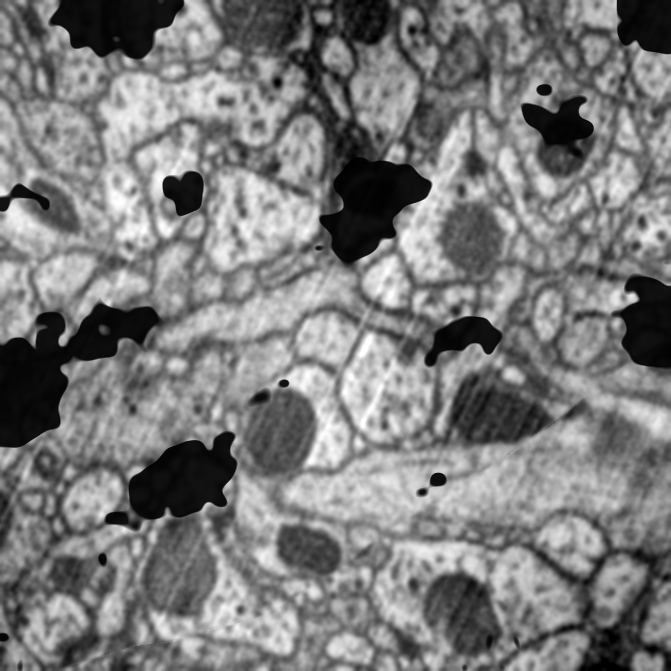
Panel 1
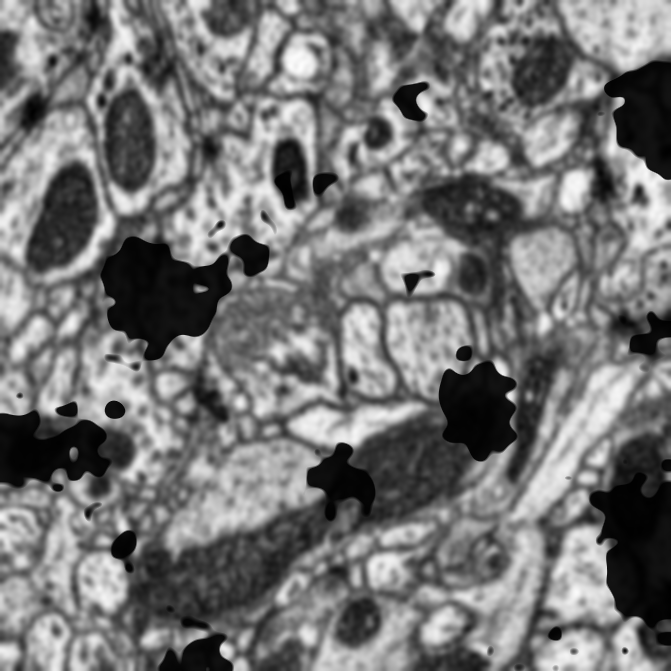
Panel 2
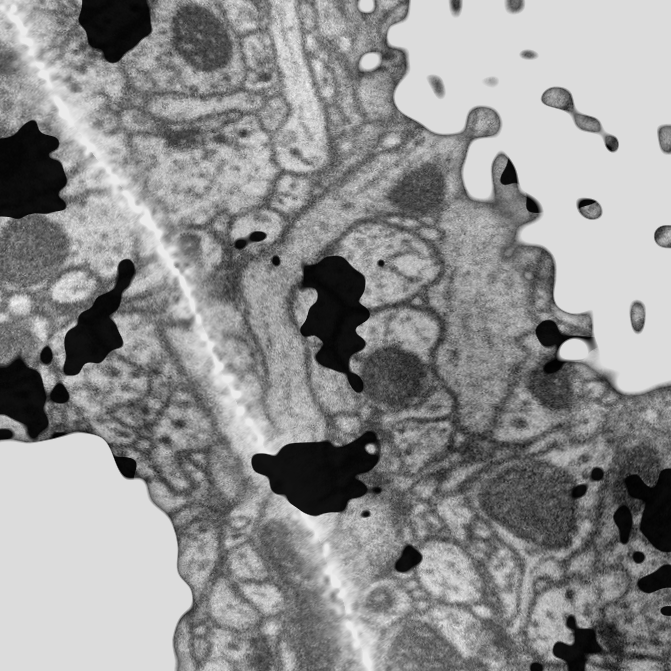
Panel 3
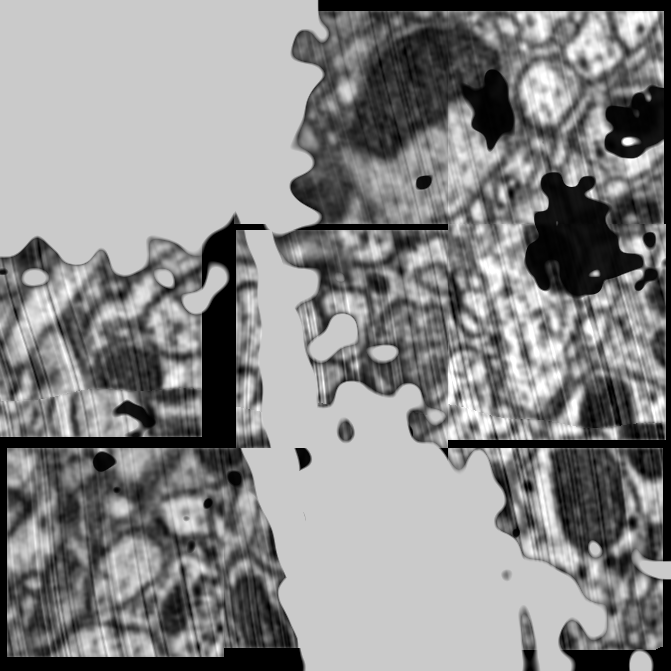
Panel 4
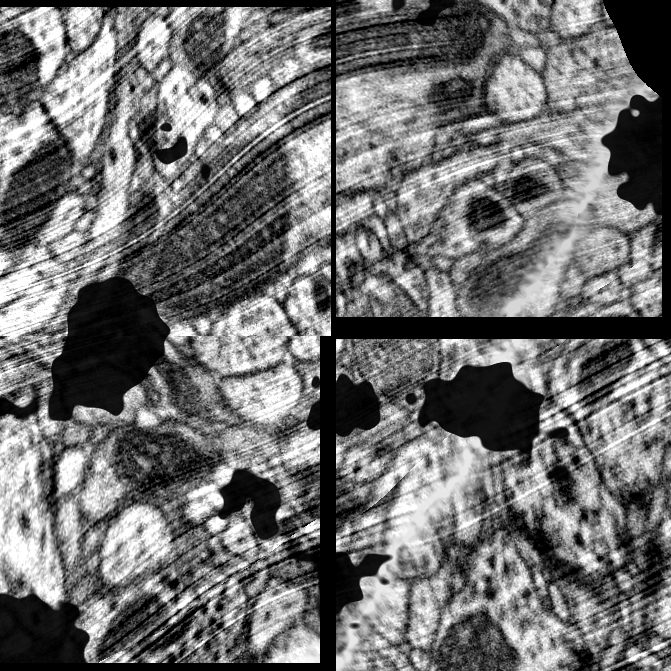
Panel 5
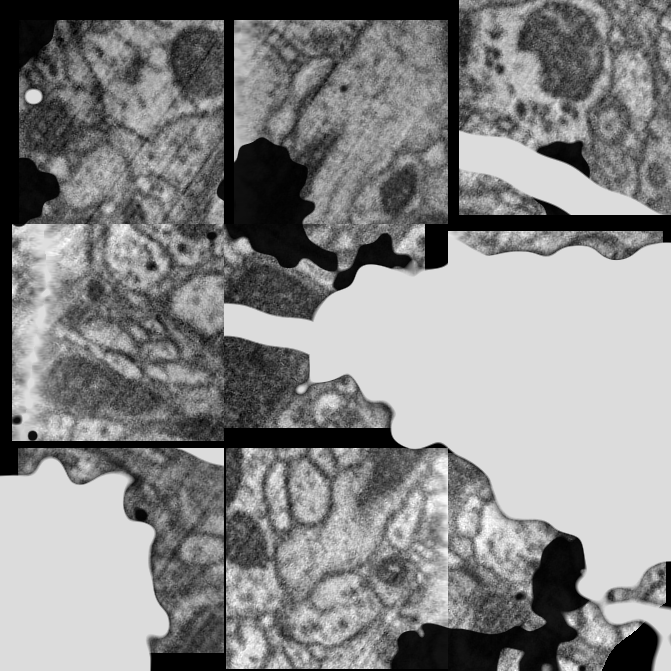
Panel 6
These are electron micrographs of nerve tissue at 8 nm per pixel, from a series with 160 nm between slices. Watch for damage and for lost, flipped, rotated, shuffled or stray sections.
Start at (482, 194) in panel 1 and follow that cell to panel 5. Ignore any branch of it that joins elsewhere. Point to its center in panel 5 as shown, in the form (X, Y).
(135, 541)

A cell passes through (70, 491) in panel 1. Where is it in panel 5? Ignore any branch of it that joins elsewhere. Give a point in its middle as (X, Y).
(518, 90)

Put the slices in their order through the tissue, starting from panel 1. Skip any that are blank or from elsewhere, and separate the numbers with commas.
1, 3, 6, 5, 2, 4

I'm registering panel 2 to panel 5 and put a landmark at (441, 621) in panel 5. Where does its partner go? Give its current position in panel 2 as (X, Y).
(253, 51)

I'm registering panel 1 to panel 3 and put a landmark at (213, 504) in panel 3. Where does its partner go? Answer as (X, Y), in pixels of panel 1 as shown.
(158, 234)

